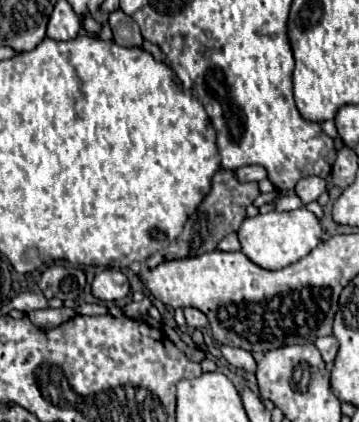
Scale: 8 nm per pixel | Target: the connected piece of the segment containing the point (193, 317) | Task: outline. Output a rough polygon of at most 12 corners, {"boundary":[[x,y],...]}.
{"boundary":[[185,308],[185,320],[193,328],[209,324],[197,308]]}

